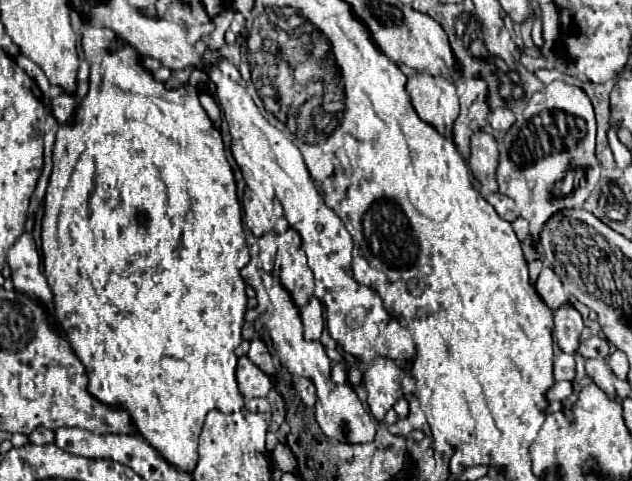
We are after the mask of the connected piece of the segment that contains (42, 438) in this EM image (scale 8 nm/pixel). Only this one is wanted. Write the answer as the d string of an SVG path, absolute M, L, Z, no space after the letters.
M35 428L31 434L27 434L27 440L31 444L39 444L39 446L51 444L53 442L53 432L47 430L47 428Z

